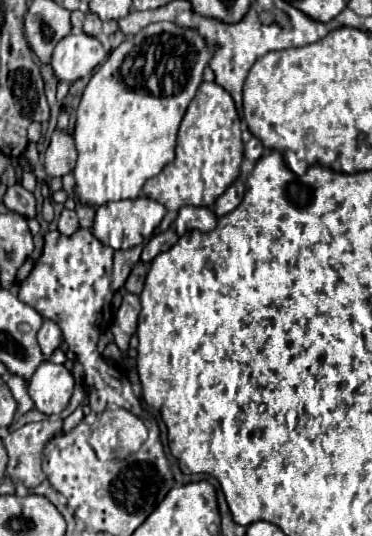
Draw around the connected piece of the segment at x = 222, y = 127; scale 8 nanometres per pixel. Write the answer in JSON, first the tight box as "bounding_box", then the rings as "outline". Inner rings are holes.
{"bounding_box":[143,82,243,232],"outline":[[[203,82],[181,122],[175,160],[143,186],[147,198],[153,198],[167,208],[159,232],[165,232],[175,222],[177,212],[183,206],[213,206],[215,200],[239,178],[241,162],[243,142],[233,98],[219,84]]]}

